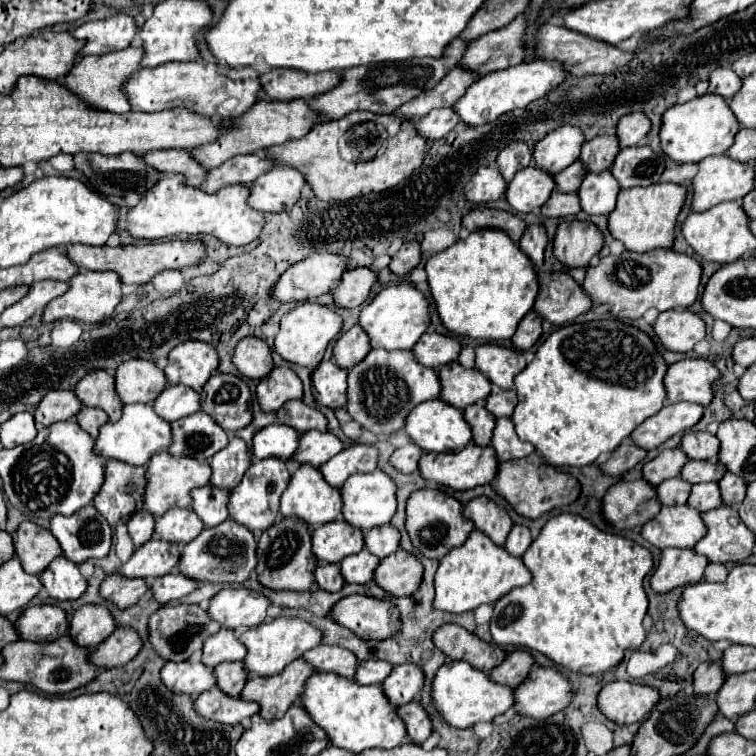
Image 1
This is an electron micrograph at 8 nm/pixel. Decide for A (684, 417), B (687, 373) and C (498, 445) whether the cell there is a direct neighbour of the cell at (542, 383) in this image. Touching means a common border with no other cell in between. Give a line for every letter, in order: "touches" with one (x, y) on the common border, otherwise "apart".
A: touches (645, 420)
B: touches (663, 384)
C: touches (519, 437)

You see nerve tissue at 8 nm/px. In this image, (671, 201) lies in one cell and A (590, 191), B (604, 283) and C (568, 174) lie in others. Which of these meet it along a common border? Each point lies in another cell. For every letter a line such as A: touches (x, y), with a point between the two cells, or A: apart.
A: touches (615, 202)
B: touches (647, 251)
C: apart

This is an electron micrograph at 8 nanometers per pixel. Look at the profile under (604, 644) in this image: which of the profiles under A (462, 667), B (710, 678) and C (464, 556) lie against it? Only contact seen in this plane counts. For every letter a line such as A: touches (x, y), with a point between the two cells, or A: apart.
A: apart
B: apart
C: touches (518, 586)

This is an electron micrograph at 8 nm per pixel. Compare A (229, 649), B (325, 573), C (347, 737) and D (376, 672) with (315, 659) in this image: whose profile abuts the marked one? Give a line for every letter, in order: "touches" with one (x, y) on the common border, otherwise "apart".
A: apart
B: apart
C: touches (334, 674)
D: touches (355, 669)

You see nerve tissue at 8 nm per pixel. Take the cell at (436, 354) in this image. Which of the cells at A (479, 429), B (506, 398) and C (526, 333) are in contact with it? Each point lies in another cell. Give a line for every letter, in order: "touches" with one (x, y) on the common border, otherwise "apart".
A: apart
B: apart
C: apart

